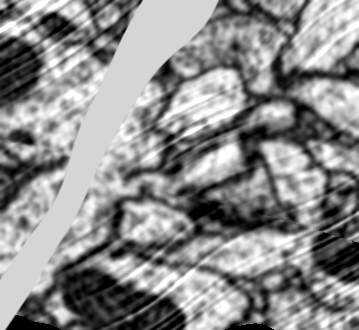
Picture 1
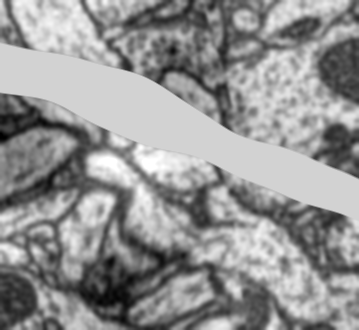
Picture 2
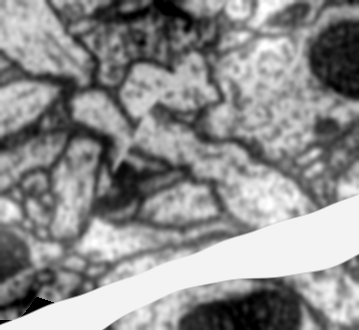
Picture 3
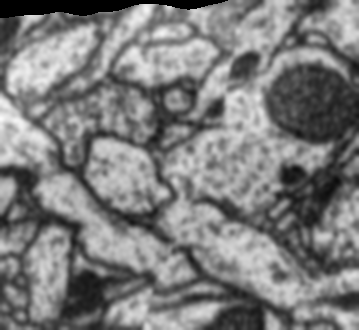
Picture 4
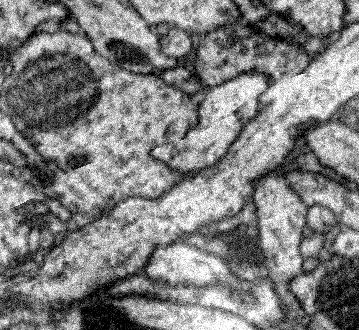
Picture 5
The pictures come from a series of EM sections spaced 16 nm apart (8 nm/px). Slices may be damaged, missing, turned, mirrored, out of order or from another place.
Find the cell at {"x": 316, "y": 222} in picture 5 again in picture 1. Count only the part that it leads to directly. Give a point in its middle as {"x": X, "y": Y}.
{"x": 343, "y": 183}

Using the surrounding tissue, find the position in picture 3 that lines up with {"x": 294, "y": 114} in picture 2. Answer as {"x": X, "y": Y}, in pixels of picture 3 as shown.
{"x": 286, "y": 107}

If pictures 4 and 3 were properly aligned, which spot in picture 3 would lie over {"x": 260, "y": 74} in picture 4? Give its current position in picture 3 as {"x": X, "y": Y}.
{"x": 305, "y": 26}

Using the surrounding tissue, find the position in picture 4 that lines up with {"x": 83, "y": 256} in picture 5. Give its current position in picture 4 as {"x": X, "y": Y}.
{"x": 257, "y": 257}

